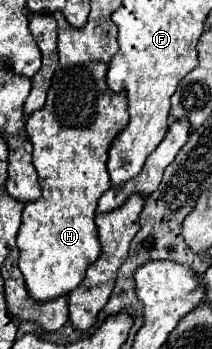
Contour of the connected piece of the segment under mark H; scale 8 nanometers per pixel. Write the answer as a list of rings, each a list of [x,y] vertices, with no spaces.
[[[107,63],[57,69],[45,105],[31,113],[25,123],[43,191],[37,201],[25,203],[17,247],[21,253],[19,269],[35,301],[49,301],[71,293],[101,253],[93,217],[99,197],[111,187],[107,173],[111,141],[129,121],[125,93],[111,91],[105,75]]]

